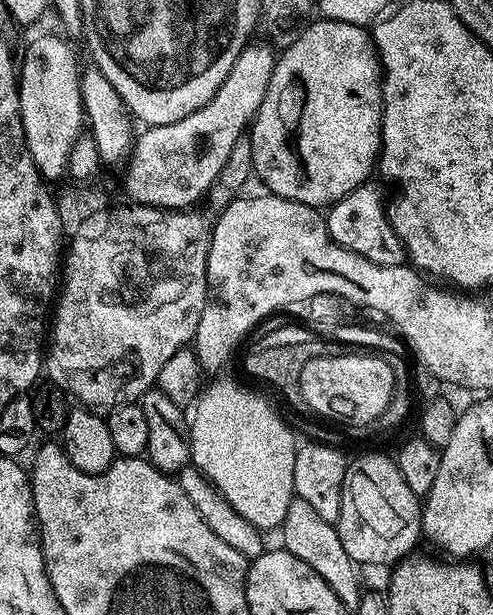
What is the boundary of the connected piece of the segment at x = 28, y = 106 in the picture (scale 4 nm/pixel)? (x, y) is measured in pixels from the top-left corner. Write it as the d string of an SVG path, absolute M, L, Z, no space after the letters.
M40 36L34 39L24 52L24 61L18 64L18 87L20 89L20 117L24 127L26 146L45 181L53 182L65 175L71 146L85 123L84 104L80 94L81 65L76 65L76 56L61 37Z

